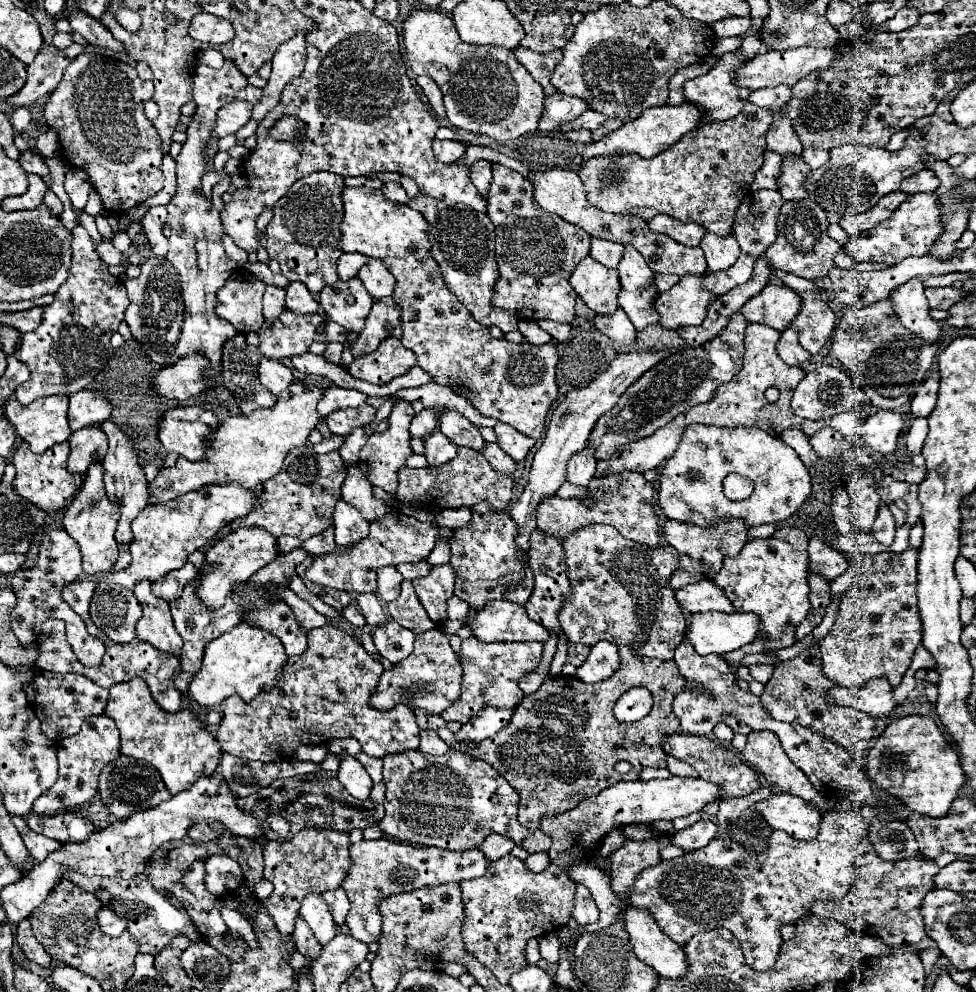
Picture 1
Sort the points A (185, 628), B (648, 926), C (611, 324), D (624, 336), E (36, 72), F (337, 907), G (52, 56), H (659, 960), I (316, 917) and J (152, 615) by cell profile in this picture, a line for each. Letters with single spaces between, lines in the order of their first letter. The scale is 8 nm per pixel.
A
B H
C D
E G
F
I
J

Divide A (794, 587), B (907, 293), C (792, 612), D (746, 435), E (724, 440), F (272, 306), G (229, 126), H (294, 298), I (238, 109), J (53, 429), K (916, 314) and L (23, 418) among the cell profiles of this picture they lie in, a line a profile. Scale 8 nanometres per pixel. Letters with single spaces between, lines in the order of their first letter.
A C
B K
D E
F
G I
H
J L

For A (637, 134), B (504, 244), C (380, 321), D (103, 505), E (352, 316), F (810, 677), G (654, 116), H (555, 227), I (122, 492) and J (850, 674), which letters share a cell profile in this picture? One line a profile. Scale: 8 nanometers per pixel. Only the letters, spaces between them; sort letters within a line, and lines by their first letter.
A G
B H
C
D
E
F
I
J

